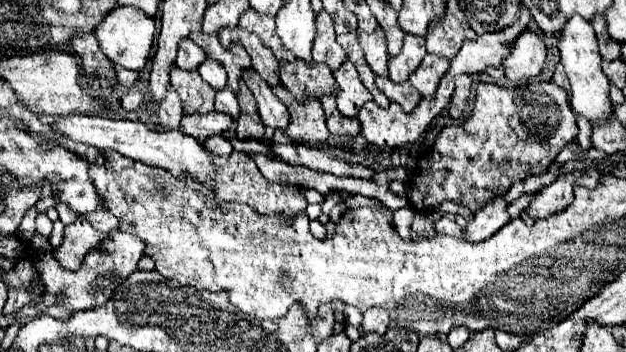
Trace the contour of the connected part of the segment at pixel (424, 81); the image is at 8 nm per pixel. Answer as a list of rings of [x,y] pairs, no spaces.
[[[425,55],[421,67],[417,67],[417,71],[409,77],[409,83],[425,99],[433,99],[433,91],[437,91],[437,83],[441,81],[441,75],[445,75],[447,69],[449,69],[449,61],[439,59],[435,55]]]

